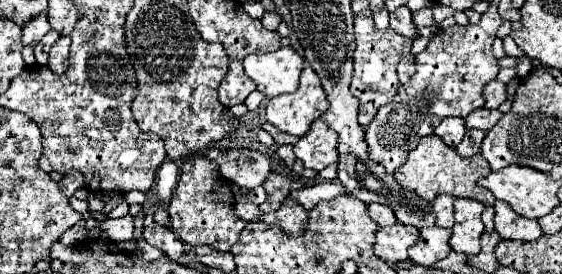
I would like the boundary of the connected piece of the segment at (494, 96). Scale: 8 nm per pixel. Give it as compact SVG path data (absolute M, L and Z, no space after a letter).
M498 80L488 82L484 86L484 100L486 100L484 108L490 108L490 110L498 108L506 100L506 84L502 84Z

